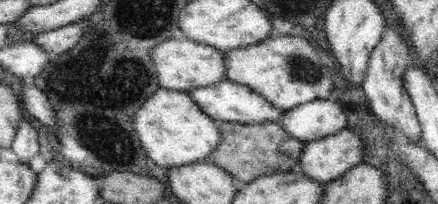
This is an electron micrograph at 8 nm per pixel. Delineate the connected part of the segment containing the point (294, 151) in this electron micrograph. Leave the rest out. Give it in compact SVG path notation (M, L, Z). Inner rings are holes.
M214 119L214 123L222 133L222 140L206 162L212 162L228 171L239 185L252 183L262 175L294 170L304 150L305 143L292 137L278 122L242 124Z

